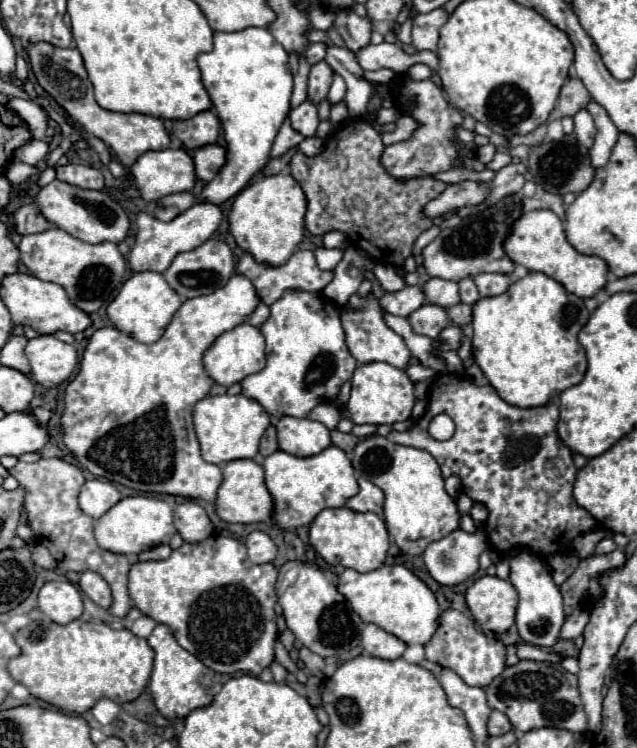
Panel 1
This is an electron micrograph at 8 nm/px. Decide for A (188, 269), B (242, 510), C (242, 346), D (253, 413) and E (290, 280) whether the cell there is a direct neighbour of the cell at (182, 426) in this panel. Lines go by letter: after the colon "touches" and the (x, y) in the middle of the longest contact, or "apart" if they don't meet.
A: touches (210, 293)
B: touches (219, 484)
C: touches (211, 344)
D: touches (195, 433)
E: touches (251, 283)

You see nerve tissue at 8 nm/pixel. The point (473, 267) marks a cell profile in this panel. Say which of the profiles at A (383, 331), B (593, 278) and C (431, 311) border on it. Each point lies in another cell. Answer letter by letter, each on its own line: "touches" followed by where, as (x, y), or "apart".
A: apart
B: touches (507, 236)
C: apart

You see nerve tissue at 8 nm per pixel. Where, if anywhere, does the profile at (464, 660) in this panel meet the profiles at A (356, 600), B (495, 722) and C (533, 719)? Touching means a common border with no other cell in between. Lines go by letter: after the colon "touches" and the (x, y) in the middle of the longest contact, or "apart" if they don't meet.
A: touches (434, 631)
B: apart
C: touches (494, 677)

